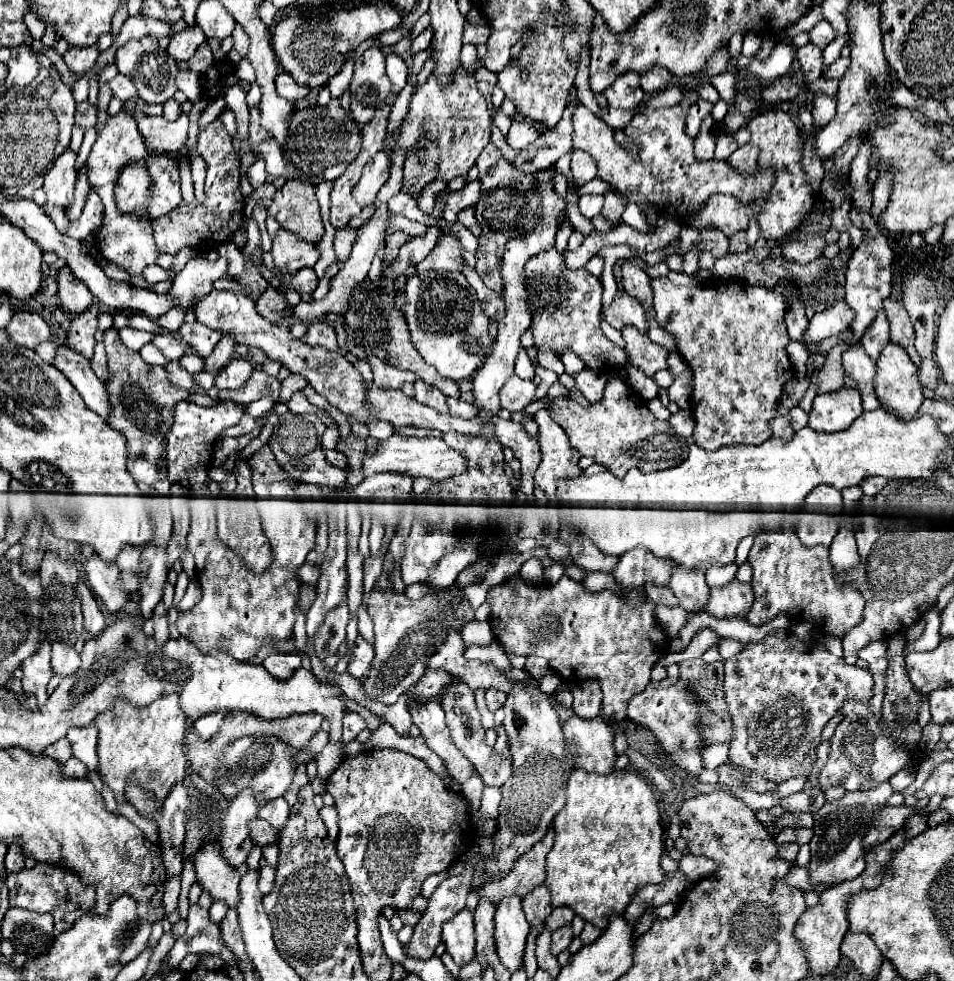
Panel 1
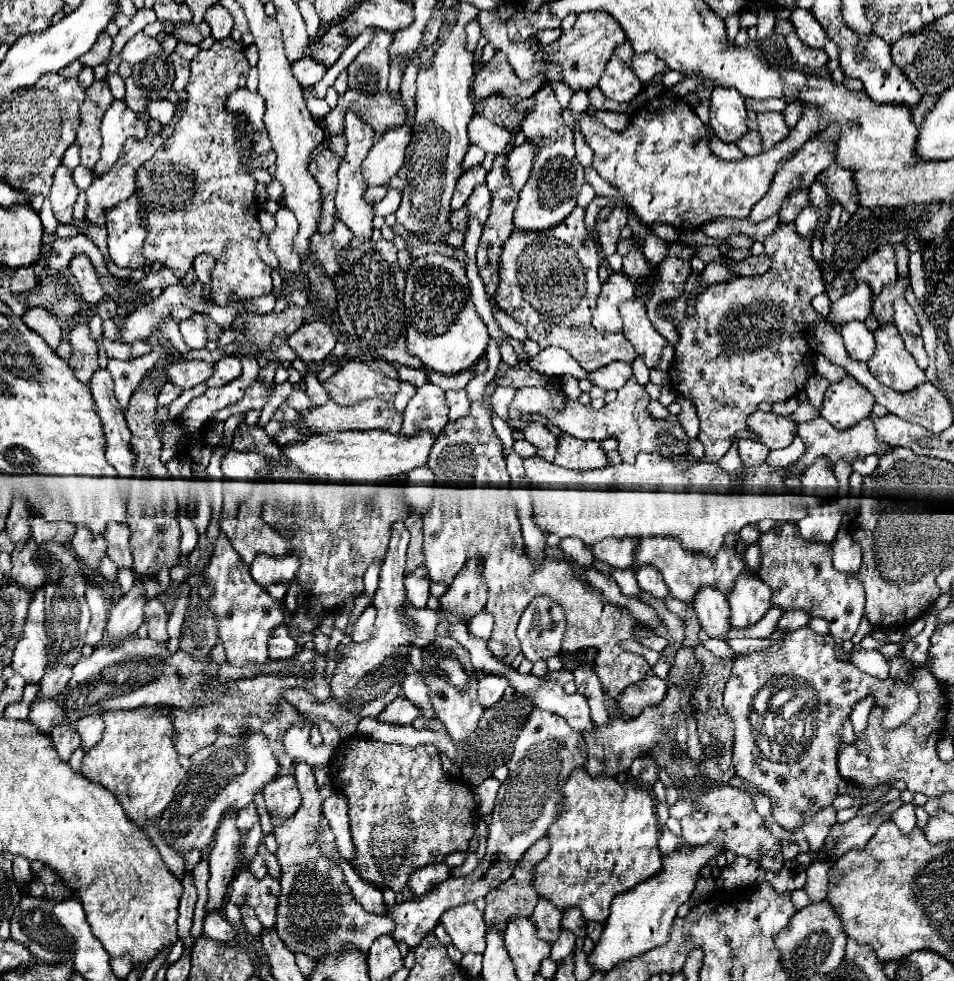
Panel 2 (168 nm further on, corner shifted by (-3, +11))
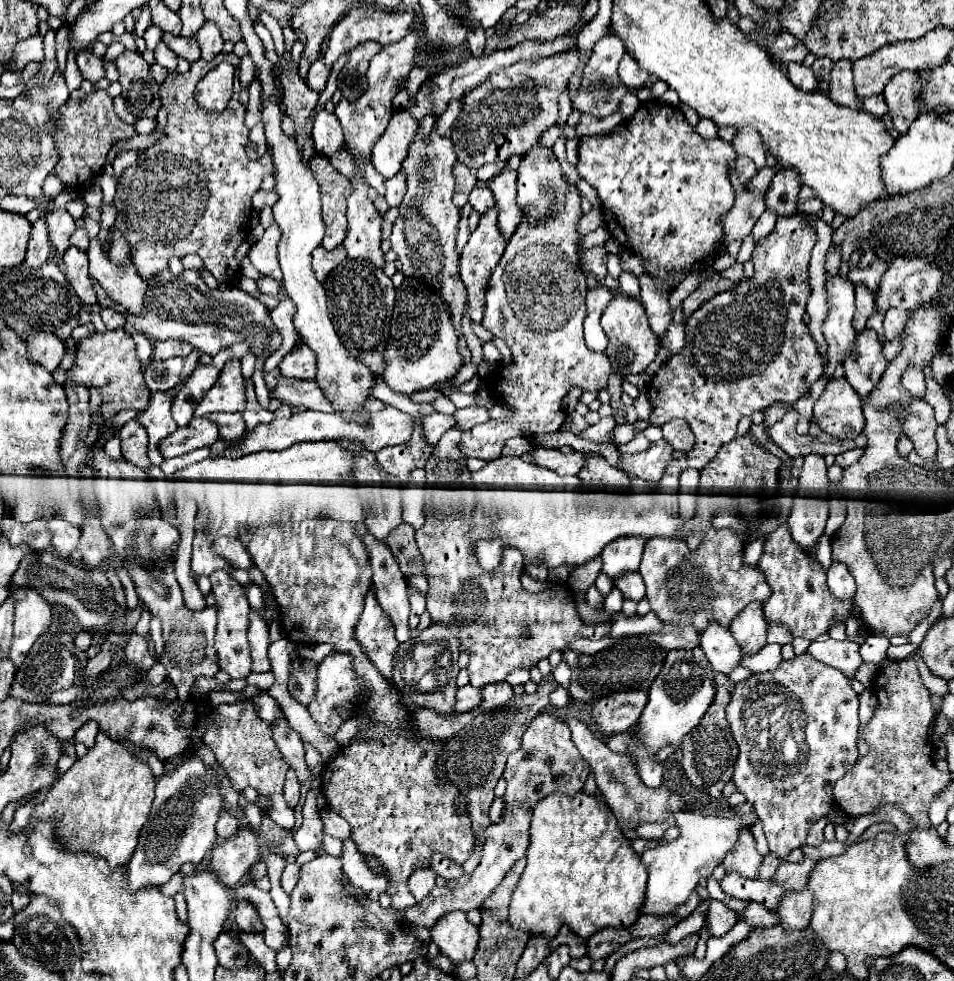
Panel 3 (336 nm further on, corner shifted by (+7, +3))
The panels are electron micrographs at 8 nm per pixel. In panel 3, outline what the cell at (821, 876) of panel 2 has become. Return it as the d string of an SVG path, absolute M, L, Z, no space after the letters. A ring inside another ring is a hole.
M810 888L800 892L786 892L780 906L776 908L780 922L786 928L808 928L812 916L812 900L814 892Z

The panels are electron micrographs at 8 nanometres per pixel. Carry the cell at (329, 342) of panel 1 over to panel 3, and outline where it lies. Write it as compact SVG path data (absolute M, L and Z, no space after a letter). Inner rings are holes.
M298 344L282 358L278 368L280 368L280 374L286 378L314 380L314 376L316 376L316 354L306 344Z

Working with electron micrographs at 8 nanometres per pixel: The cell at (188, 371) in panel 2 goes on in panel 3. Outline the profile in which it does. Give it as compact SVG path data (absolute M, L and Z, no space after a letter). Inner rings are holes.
M154 392L148 410L138 418L138 422L148 430L148 457L154 466L160 466L163 457L158 449L160 440L178 430L176 422L170 416L170 404L174 398L168 392Z

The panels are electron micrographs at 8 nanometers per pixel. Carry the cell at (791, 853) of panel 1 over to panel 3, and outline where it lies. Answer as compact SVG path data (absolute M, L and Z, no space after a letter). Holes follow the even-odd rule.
M770 852L770 854L764 858L764 862L762 862L762 868L760 868L760 872L758 872L758 878L772 878L772 876L776 874L778 866L780 866L780 856L776 856L774 852Z

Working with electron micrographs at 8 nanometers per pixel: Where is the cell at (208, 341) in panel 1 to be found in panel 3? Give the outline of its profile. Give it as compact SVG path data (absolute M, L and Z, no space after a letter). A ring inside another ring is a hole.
M164 340L154 342L154 354L152 360L168 360L174 356L188 356L192 352L192 346L182 340Z

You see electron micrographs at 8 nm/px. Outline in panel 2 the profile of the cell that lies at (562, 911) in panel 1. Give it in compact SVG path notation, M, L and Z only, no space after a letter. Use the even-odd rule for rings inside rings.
M568 908L562 916L562 926L570 932L574 932L578 938L586 938L586 922L582 920L580 916L580 910L578 908Z

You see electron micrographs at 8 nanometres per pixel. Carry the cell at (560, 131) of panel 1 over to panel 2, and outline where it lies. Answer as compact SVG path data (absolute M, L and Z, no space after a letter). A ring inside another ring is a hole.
M524 142L522 146L514 148L508 154L508 162L506 162L506 170L508 176L512 180L512 186L516 192L520 192L530 176L530 168L534 162L534 144L532 142Z

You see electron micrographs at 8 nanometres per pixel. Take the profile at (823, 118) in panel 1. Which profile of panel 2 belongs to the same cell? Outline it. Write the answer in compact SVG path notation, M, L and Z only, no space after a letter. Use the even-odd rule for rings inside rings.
M662 94L646 102L642 108L638 108L632 114L632 122L626 126L624 132L612 132L610 128L594 120L588 112L582 114L580 126L586 144L594 150L592 166L606 182L614 184L620 192L624 192L624 200L634 216L638 216L648 226L660 222L674 226L678 232L688 232L698 230L702 224L718 218L748 218L750 208L754 208L754 204L762 200L762 196L766 196L776 172L776 164L790 152L798 150L810 138L812 130L818 126L818 110L806 108L796 128L788 134L788 138L778 142L772 150L762 152L760 156L754 158L744 158L740 162L726 162L712 154L708 146L710 144L708 126L702 124L702 120L696 116L690 104L684 102L684 98L678 98L674 94Z

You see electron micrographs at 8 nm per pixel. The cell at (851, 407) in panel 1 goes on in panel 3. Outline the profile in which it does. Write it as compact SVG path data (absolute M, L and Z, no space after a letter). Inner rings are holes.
M830 380L814 404L818 426L832 438L856 438L864 430L862 402L848 380Z

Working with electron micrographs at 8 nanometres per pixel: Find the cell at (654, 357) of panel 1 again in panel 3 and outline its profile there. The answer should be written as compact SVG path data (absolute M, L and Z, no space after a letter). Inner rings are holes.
M616 294L602 314L602 328L606 336L610 338L610 344L606 348L608 358L612 360L614 372L620 374L622 378L630 374L640 374L648 368L650 362L654 362L656 352L658 352L658 338L652 332L646 312L638 300L624 294Z

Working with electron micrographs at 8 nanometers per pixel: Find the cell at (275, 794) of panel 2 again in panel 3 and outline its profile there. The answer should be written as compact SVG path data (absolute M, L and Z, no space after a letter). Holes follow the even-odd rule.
M288 770L286 774L286 782L284 782L284 798L286 804L290 808L296 808L298 800L300 800L300 784L296 784L296 774L292 770Z

